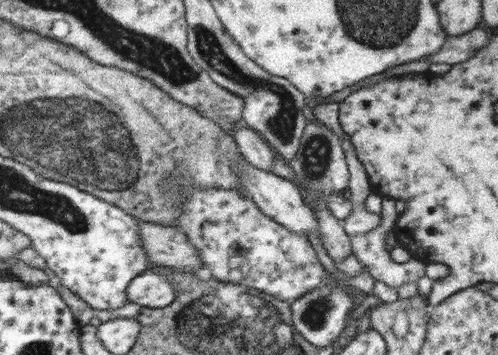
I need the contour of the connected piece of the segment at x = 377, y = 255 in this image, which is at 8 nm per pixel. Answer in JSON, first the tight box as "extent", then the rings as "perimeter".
{"extent":[349,197,426,290],"perimeter":[[[383,197],[383,212],[381,212],[381,224],[367,232],[367,234],[358,234],[357,236],[349,236],[352,242],[352,254],[357,258],[362,267],[368,268],[372,277],[379,282],[385,282],[393,288],[401,290],[406,282],[416,282],[418,278],[424,275],[426,264],[417,259],[410,258],[405,263],[395,263],[391,258],[391,252],[387,248],[387,239],[390,231],[394,230],[398,214],[394,208],[395,200],[392,197]]]}

